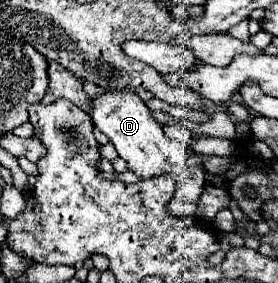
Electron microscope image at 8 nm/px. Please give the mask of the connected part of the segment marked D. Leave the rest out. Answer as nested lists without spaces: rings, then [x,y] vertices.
[[[129,88],[123,90],[105,90],[91,98],[91,112],[87,112],[97,130],[101,130],[115,146],[119,156],[127,162],[129,170],[137,172],[139,178],[159,176],[171,170],[179,170],[181,162],[193,154],[185,144],[179,144],[163,134],[161,124],[153,118],[147,104]]]

